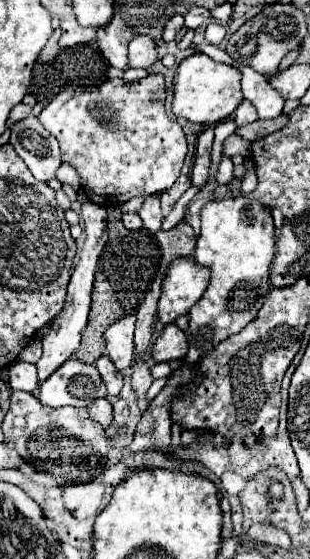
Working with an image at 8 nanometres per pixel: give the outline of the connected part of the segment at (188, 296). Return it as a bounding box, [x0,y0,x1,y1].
[158,256,210,324]

